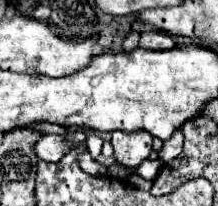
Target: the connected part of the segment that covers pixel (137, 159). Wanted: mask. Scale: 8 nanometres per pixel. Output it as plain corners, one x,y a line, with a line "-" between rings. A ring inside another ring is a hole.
113,132
111,144
115,148
115,160
127,168
137,168
143,160
147,160
147,156
151,154
151,144
153,144
153,136
149,132

